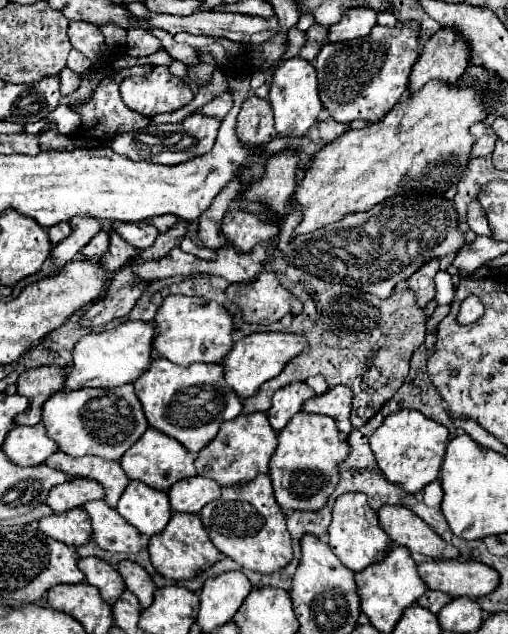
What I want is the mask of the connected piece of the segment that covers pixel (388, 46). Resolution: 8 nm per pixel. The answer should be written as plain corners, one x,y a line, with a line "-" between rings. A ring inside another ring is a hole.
398,23
394,27
376,25
368,37
328,43
312,61
318,73
318,91
324,109
338,123
362,119
374,123
382,119
408,89
408,77
420,49
420,23

